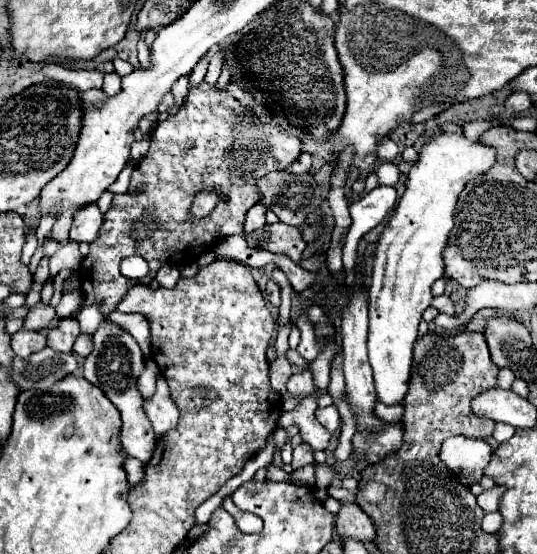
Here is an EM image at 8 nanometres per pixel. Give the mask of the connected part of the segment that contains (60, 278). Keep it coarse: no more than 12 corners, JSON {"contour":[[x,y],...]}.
{"contour":[[63,269],[54,280],[54,297],[50,303],[56,305],[62,297],[63,282],[71,271]]}

